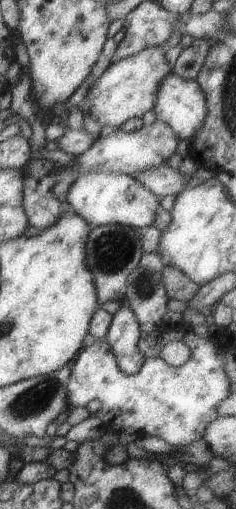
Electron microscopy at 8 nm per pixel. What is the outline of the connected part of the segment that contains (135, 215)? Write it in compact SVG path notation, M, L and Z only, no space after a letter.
M120 172L87 173L79 176L71 184L65 202L71 204L75 214L79 214L87 224L98 227L108 224L122 224L143 229L153 225L160 197L147 190L133 175Z

